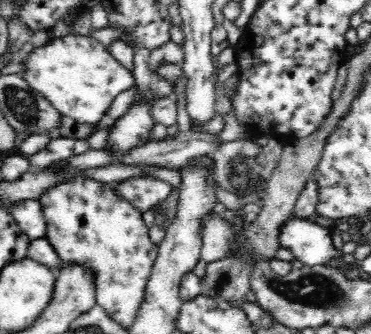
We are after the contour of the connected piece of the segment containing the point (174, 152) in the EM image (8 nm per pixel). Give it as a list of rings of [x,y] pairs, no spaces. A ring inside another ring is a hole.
[[[182,75],[181,79],[177,80],[177,108],[178,108],[178,120],[177,127],[179,133],[175,137],[167,137],[161,141],[155,141],[152,139],[150,144],[146,146],[140,146],[132,152],[126,153],[122,158],[123,164],[128,165],[158,165],[160,167],[166,167],[166,169],[180,170],[185,165],[189,164],[189,160],[196,158],[196,156],[204,156],[204,154],[212,154],[218,144],[218,136],[210,133],[194,132],[192,131],[192,124],[188,119],[187,111],[185,108],[185,82],[186,76]]]

